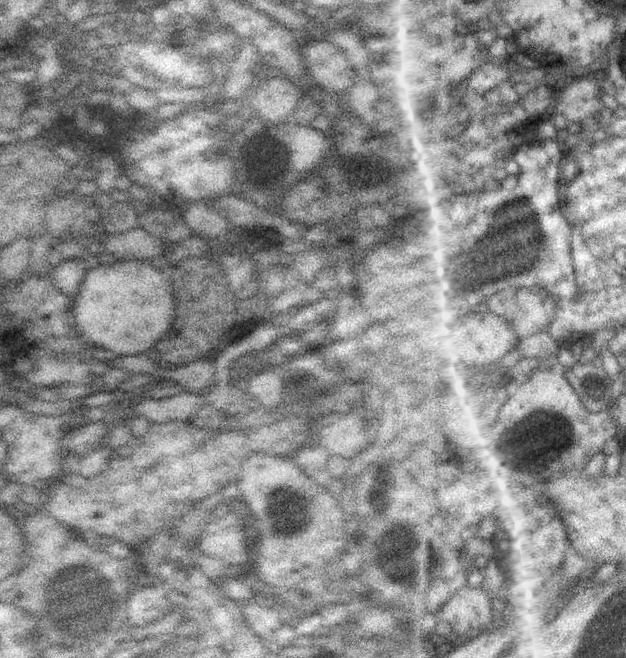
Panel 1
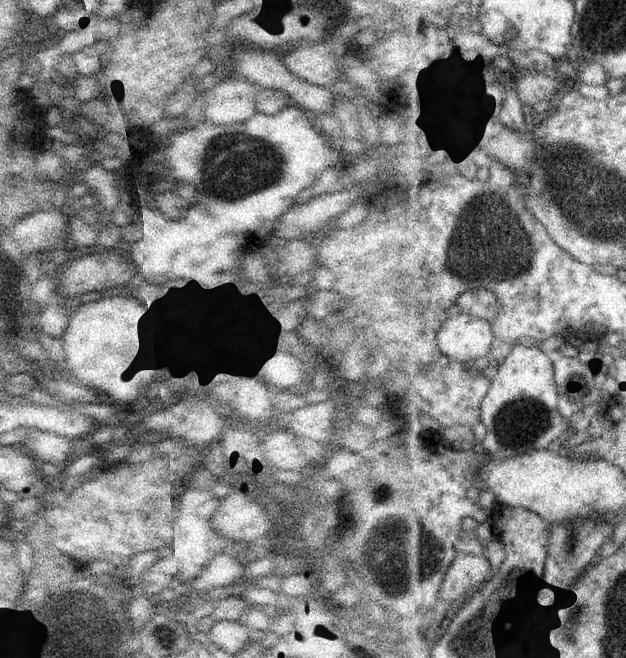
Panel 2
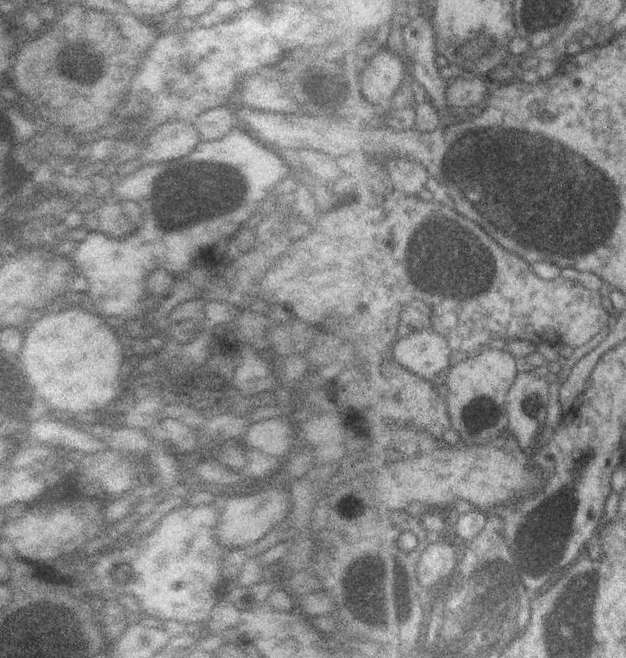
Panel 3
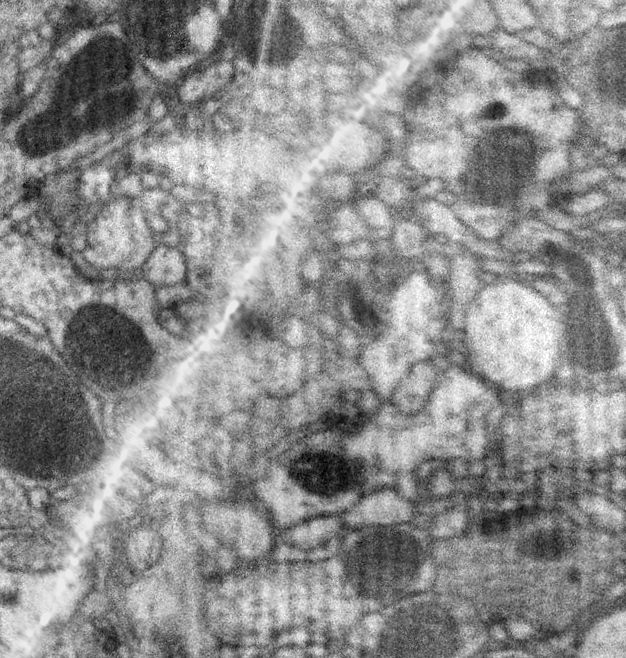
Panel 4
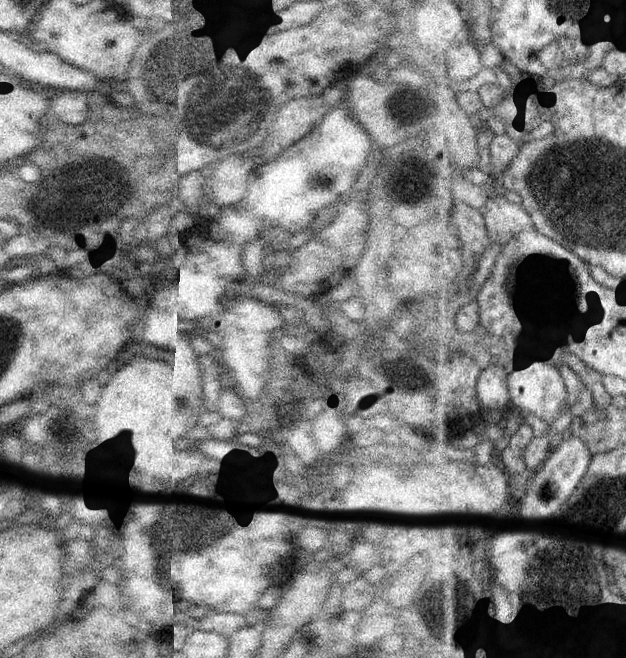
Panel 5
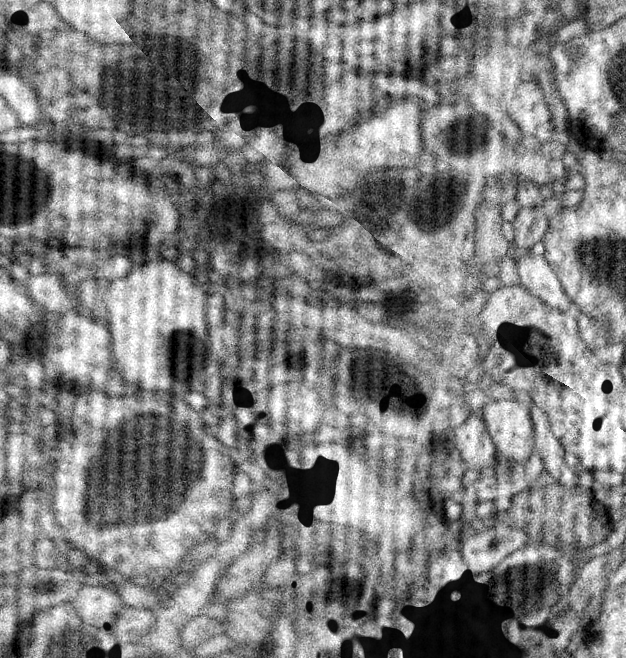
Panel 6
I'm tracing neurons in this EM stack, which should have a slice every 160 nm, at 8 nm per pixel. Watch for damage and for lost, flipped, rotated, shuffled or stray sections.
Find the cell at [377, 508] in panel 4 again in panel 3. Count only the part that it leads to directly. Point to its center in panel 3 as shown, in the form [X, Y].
[172, 141]

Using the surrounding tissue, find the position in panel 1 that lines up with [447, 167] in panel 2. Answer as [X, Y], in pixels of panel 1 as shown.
[473, 173]

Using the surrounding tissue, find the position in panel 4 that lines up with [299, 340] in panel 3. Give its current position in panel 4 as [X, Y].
[290, 305]

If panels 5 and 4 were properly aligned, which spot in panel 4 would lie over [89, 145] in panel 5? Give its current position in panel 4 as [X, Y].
[518, 590]

